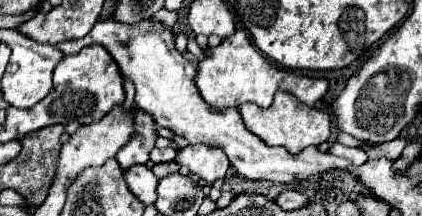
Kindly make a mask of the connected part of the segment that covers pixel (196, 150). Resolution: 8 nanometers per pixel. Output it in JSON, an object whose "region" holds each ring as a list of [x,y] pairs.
{"region":[[[204,143],[188,145],[188,147],[180,149],[176,155],[176,163],[188,167],[190,173],[200,175],[200,179],[204,179],[206,183],[214,183],[216,179],[226,177],[226,171],[230,165],[230,161],[222,153],[222,149],[210,147]]]}

